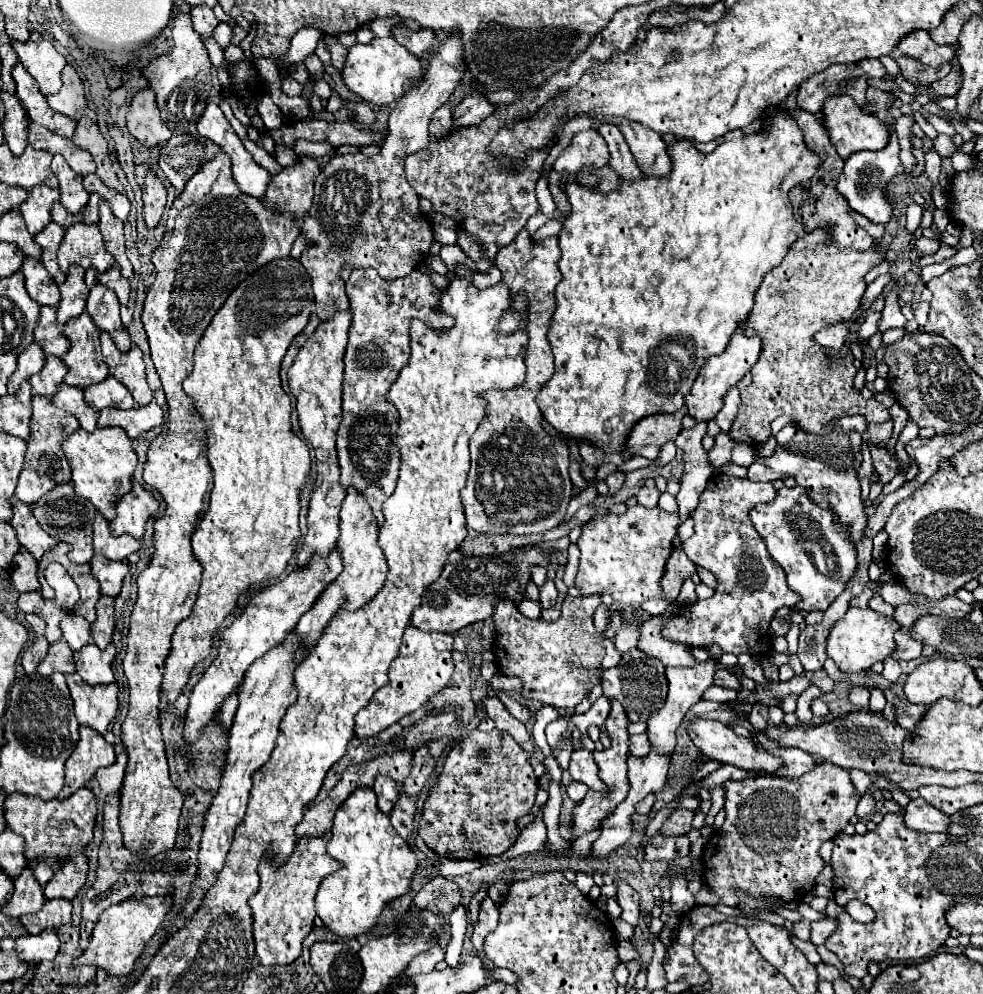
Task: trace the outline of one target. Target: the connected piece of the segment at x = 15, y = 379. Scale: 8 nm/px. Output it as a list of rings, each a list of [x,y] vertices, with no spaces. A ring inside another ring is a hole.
[[[32,343],[26,351],[22,351],[18,355],[18,367],[10,375],[10,379],[8,379],[8,393],[14,393],[16,387],[20,387],[20,383],[24,379],[30,379],[42,367],[44,367],[44,353],[42,353],[42,349],[40,349],[38,343]]]

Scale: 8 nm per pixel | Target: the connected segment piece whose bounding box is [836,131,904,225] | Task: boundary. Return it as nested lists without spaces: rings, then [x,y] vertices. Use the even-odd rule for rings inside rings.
[[[890,131],[890,133],[892,133],[890,143],[882,151],[858,151],[856,155],[850,155],[846,159],[844,171],[842,171],[842,175],[838,177],[838,183],[836,183],[836,191],[848,201],[848,205],[856,213],[860,213],[868,221],[880,223],[880,225],[886,225],[892,219],[892,211],[894,211],[894,203],[886,195],[888,183],[896,175],[902,175],[904,173],[904,165],[898,159],[900,147],[898,147],[896,133],[894,131]]]

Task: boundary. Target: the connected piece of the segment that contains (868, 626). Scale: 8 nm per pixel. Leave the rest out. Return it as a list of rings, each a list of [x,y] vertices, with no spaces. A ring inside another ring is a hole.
[[[850,607],[848,613],[832,627],[828,643],[826,643],[826,653],[830,659],[834,659],[840,671],[862,673],[862,671],[868,671],[876,661],[884,661],[886,657],[894,655],[896,631],[900,631],[900,625],[894,621],[894,617],[880,615],[868,607],[866,609]]]

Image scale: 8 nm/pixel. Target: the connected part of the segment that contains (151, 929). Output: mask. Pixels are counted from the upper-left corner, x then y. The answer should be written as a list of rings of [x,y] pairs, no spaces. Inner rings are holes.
[[[172,891],[166,893],[164,897],[160,895],[142,897],[138,901],[128,899],[118,905],[112,905],[100,915],[100,921],[96,923],[92,937],[90,937],[90,947],[82,953],[80,959],[76,959],[76,965],[92,963],[104,969],[108,975],[114,975],[114,977],[128,975],[134,969],[134,963],[142,955],[150,937],[158,931],[164,917],[170,913],[170,909],[172,909]]]

